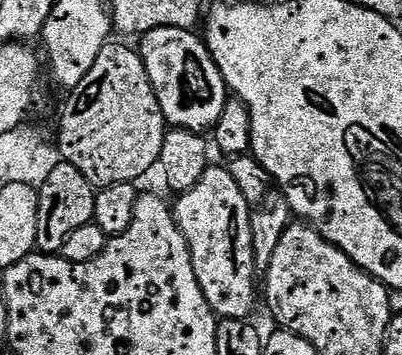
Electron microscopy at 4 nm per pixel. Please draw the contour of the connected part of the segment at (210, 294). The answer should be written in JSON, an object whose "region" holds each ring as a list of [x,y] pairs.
{"region":[[[210,166],[191,186],[175,200],[177,225],[187,238],[195,278],[203,290],[203,298],[218,317],[226,320],[249,320],[259,300],[259,269],[253,253],[251,209],[247,198],[239,191],[228,167]]]}

